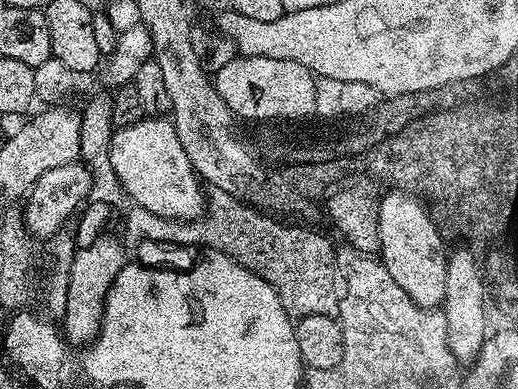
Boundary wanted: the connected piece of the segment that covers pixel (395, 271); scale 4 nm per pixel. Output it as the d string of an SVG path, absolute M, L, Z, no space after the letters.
M387 194L379 203L379 250L383 264L393 282L423 308L442 305L445 294L445 266L448 253L443 252L436 221L425 211L420 201L406 194Z

